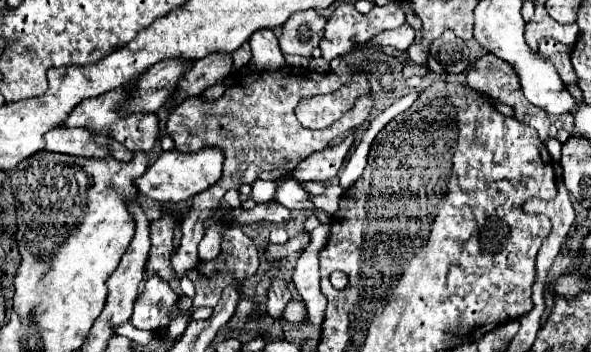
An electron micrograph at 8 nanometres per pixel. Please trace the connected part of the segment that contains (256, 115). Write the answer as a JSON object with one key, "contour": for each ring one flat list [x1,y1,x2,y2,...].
{"contour":[[283,67,279,71,251,71,243,75,235,85,231,85,219,99,205,101,201,95,187,97,167,119,167,133,173,137,175,147,183,149,203,149,219,147,225,153,223,175,213,189,199,193,191,199,191,209,181,223,181,243,171,255,171,265,175,277,181,279,193,265,197,265,197,245,205,235,203,223,215,215,221,205,223,195,229,189,239,189,243,183,253,183,255,179,277,179,291,173,299,161,311,153,323,151,333,139,345,135,351,129,361,127,375,107,373,93,361,95,353,109,345,113,339,121,325,129,307,129,295,117,295,107,301,99,313,95,327,95,343,85,341,77,335,73,315,73,305,67]]}

